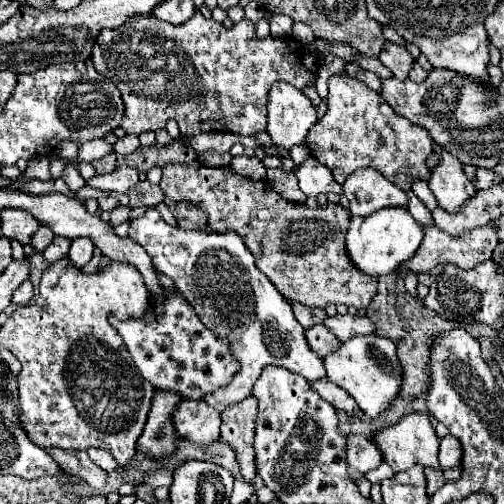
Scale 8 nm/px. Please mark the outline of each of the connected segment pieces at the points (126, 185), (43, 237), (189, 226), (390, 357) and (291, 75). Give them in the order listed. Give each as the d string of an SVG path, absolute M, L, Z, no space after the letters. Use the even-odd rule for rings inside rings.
M119 166L115 172L109 174L95 174L91 180L87 180L89 186L101 188L101 190L111 190L117 194L127 194L131 186L139 182L139 170L131 166Z
M41 226L39 228L39 232L35 232L35 236L33 236L33 246L35 246L35 250L39 250L39 252L43 252L49 244L51 244L51 240L53 240L53 232L51 232L51 228L49 226Z
M165 200L165 204L169 206L169 210L173 212L173 216L179 222L179 228L185 230L193 230L197 226L205 226L207 224L207 212L201 212L198 207L192 206L187 202L173 202L173 200Z
M375 334L355 336L347 342L341 342L335 352L323 358L323 366L327 370L327 378L347 390L359 408L371 418L377 418L385 408L389 408L401 386L401 366L395 354L395 344L389 338Z
M195 12L187 22L173 26L157 20L155 16L133 16L121 28L101 30L93 52L89 56L95 70L105 78L111 78L125 100L125 114L121 128L127 134L141 134L145 130L165 128L167 120L173 118L179 124L183 136L195 136L201 132L233 132L241 136L253 136L266 129L269 88L277 80L287 80L297 88L317 80L319 60L315 54L305 50L301 42L289 38L255 38L255 26L249 20L241 20L233 28L217 24L213 18L205 20L201 12ZM143 60L141 68L133 64Z

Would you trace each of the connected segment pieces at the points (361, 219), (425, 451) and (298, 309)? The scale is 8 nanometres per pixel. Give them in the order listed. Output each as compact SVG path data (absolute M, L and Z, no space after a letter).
M383 208L371 216L353 216L347 230L347 254L351 262L371 276L383 276L407 262L423 240L423 226L407 208Z
M409 412L391 428L383 428L381 432L377 430L373 436L373 442L377 444L383 460L393 468L393 472L403 472L403 470L411 468L413 464L439 466L439 460L437 460L439 438L435 434L435 428L431 424L429 416L423 412Z
M293 302L293 314L297 318L297 322L303 326L303 328L311 328L311 324L319 324L323 322L323 318L327 316L323 308L309 308L309 306L303 306L299 302Z

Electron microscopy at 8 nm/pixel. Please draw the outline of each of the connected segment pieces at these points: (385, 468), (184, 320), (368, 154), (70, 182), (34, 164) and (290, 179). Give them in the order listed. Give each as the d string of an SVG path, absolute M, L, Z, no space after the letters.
M381 464L381 466L379 466L379 468L375 468L373 472L367 472L367 474L365 474L365 478L367 478L371 484L381 482L386 478L391 478L391 476L393 476L393 472L391 472L391 468L386 464Z
M163 288L163 294L151 296L143 318L119 320L111 314L109 322L123 338L141 376L159 392L173 392L181 400L201 402L207 394L225 388L239 372L239 360L231 354L229 340L207 330L179 290Z
M333 74L329 78L327 104L325 116L309 130L305 144L311 156L331 168L333 178L339 184L343 184L347 176L361 166L379 170L401 190L411 190L411 184L417 178L429 180L429 168L425 166L425 158L431 154L429 132L395 114L379 92L351 76Z
M73 164L65 166L65 170L63 170L61 178L63 178L63 180L65 180L65 184L69 186L69 190L73 190L73 192L77 192L77 190L81 190L81 188L85 186L83 176L79 174L79 166L73 166Z
M39 156L39 158L31 158L29 164L27 164L27 172L25 172L25 178L39 178L39 180L49 180L49 164L47 164L47 158L45 156Z
M269 168L267 180L275 192L279 192L289 202L305 202L305 194L299 190L295 174L283 168Z

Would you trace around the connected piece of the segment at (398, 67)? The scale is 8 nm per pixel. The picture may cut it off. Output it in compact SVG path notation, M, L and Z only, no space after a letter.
M387 40L387 42L383 44L383 50L381 50L381 54L379 54L379 60L381 60L383 66L387 66L387 68L395 74L395 78L399 78L399 80L405 80L405 78L407 78L407 74L409 74L409 70L411 70L411 64L413 64L413 58L411 58L411 54L407 52L407 48L405 48L405 46L399 46L399 44L391 42L391 40Z

